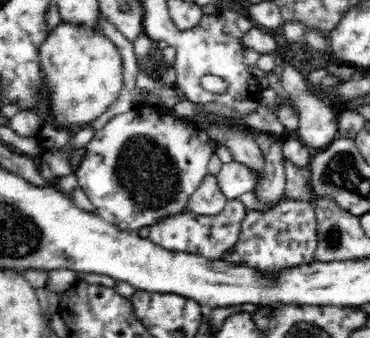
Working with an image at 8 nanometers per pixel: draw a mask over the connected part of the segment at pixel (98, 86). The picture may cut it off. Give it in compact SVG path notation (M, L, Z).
M60 22L52 32L48 33L46 40L40 45L39 59L41 73L49 97L49 112L51 120L60 127L68 127L72 131L86 127L96 118L100 118L110 104L118 100L123 88L123 62L119 50L114 43L103 33L94 32L83 26L76 26L69 22Z

